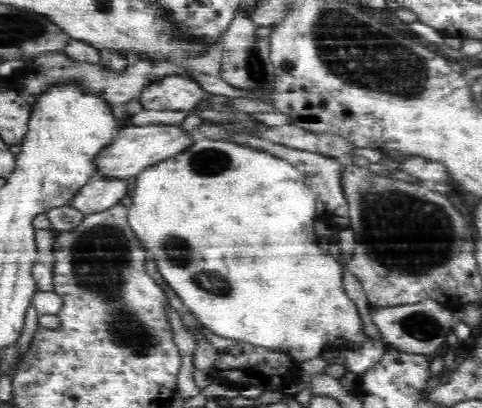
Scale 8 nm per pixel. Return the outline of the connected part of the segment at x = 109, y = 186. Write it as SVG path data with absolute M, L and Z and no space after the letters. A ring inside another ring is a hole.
M98 174L82 187L72 206L85 214L102 211L120 204L120 200L128 195L126 191L128 191L128 178Z

